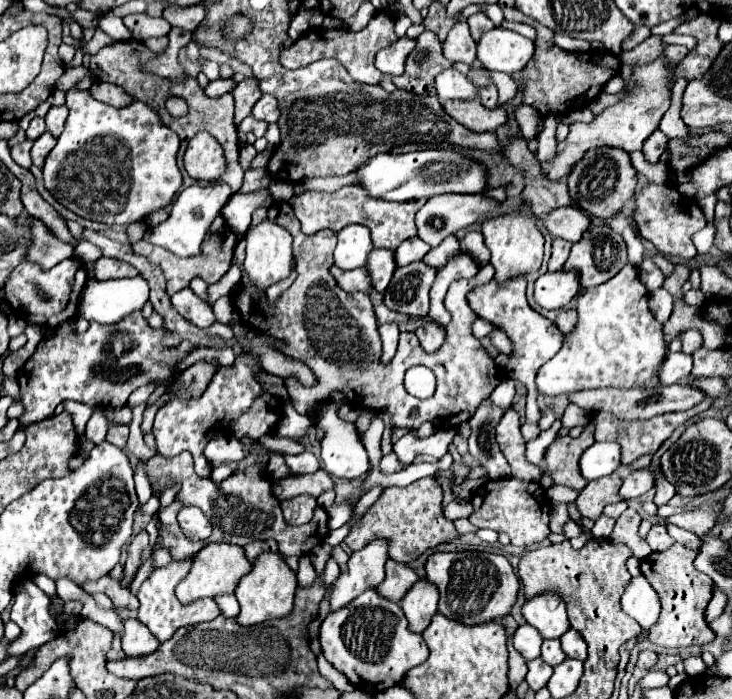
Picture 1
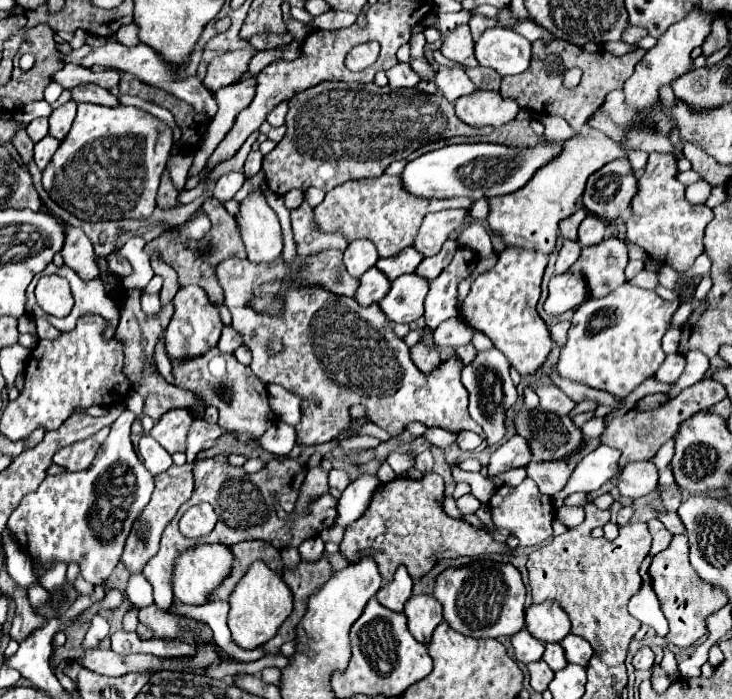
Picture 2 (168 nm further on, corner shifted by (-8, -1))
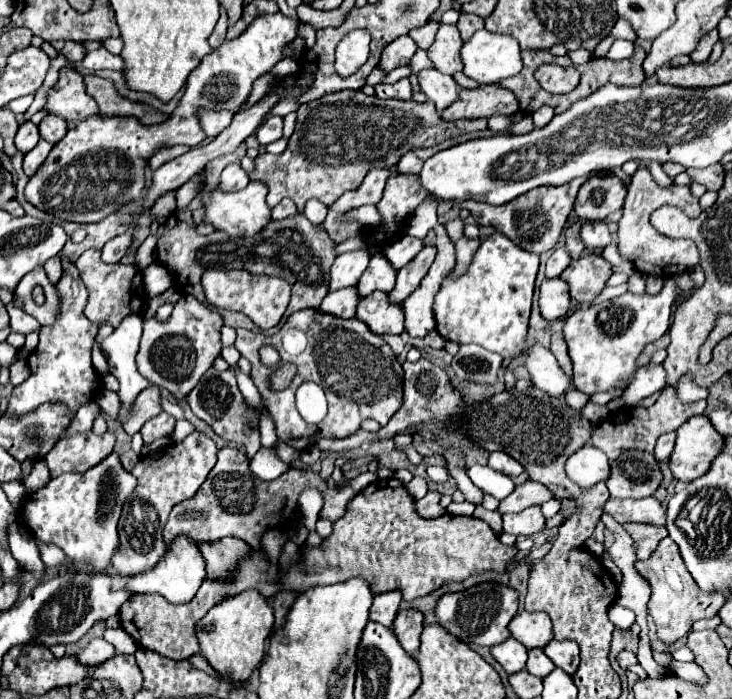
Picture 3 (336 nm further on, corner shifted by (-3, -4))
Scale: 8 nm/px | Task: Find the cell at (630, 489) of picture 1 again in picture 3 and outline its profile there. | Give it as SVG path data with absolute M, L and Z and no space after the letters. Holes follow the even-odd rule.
M623 450L621 456L615 462L611 462L611 476L607 480L607 488L611 492L611 498L637 498L639 500L639 498L653 496L661 480L663 480L663 472L653 454L641 452L641 450Z

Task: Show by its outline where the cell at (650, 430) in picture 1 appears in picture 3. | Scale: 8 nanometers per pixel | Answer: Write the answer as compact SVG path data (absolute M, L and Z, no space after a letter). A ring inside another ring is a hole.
M665 386L661 390L661 396L657 398L657 402L651 408L635 408L635 406L627 406L627 408L619 408L615 412L611 412L601 424L597 424L593 428L593 446L603 450L611 460L615 460L621 450L625 448L637 448L637 450L645 450L645 452L653 452L655 442L661 434L677 430L683 422L687 422L691 416L703 414L705 412L707 402L705 400L697 400L697 402L681 402L677 398L677 392L671 386Z

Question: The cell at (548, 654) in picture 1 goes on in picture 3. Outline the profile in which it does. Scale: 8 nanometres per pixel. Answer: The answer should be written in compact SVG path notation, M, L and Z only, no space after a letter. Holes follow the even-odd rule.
M535 648L535 650L529 650L529 660L527 660L527 666L525 670L533 676L539 676L539 678L545 678L551 670L553 670L553 662L545 656L543 650Z

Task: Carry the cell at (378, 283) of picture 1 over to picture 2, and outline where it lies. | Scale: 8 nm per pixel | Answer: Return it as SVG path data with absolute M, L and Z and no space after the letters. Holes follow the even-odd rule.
M370 267L370 271L362 275L360 287L354 297L358 299L358 303L366 305L366 303L382 299L390 291L390 287L392 287L392 281L378 267Z

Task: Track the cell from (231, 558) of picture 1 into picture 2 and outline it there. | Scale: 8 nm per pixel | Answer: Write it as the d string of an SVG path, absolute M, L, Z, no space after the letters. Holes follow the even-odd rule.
M196 545L178 557L178 571L174 571L174 595L186 605L204 605L214 589L230 575L234 553L228 545Z

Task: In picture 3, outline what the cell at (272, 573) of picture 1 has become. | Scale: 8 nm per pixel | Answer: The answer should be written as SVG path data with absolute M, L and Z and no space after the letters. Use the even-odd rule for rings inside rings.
M245 590L213 606L195 626L195 636L207 664L225 680L247 682L265 656L265 640L273 630L273 608L261 594Z

